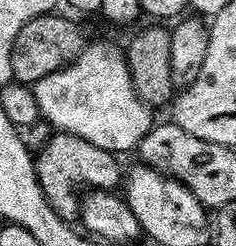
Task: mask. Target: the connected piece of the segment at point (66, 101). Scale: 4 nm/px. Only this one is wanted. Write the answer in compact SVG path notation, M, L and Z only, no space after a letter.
M91 40L83 49L82 54L70 65L60 71L52 71L52 75L44 75L32 87L36 95L38 112L55 130L71 133L80 139L88 139L92 147L100 147L104 151L115 155L123 155L129 151L137 150L138 144L148 135L152 127L150 121L151 106L145 105L136 95L132 87L132 75L126 66L123 50L106 41Z

